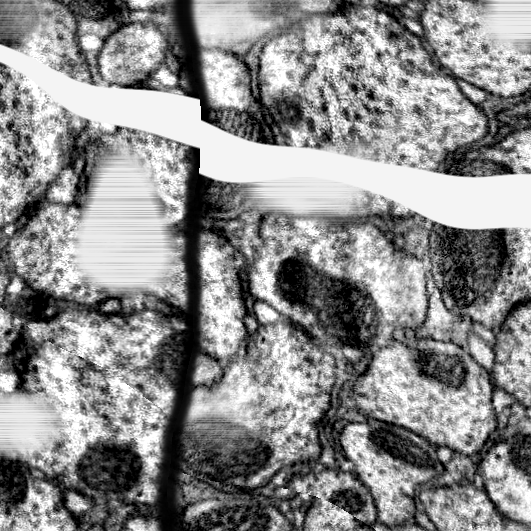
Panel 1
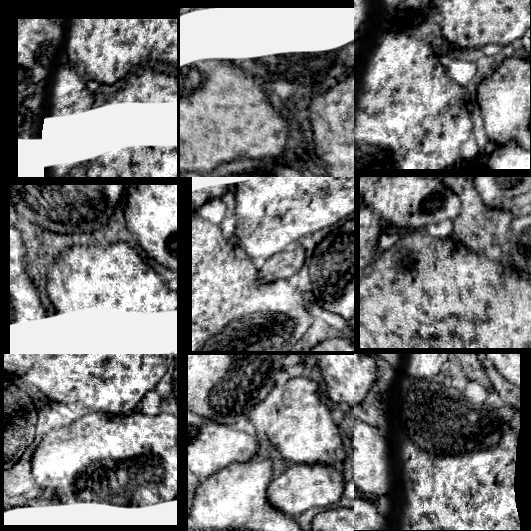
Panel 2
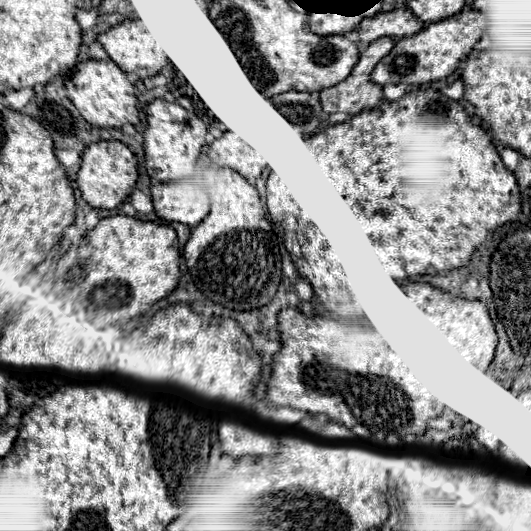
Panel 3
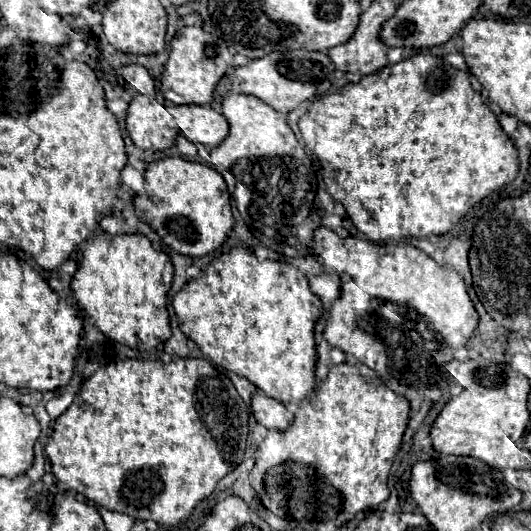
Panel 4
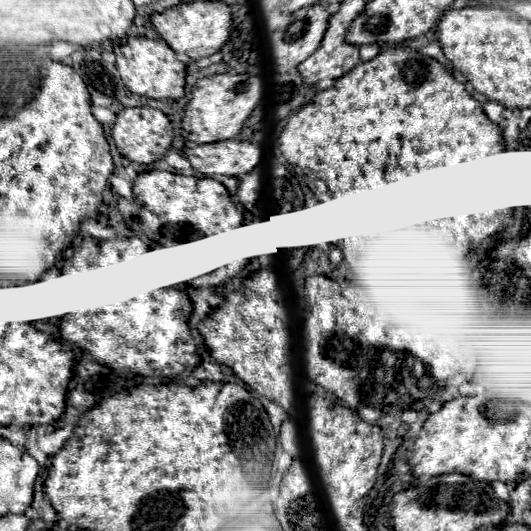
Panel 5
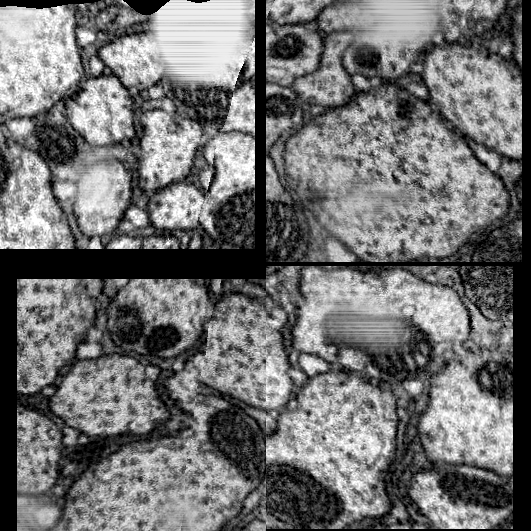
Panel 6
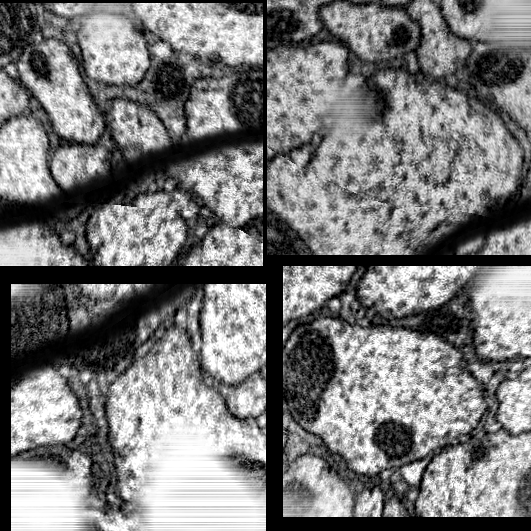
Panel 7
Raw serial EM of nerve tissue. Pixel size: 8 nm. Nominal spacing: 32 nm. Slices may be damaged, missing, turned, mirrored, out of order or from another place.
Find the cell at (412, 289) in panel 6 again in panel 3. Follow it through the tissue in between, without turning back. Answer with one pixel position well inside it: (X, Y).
(369, 375)

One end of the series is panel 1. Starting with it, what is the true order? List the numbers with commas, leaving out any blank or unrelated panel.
1, 6, 2, 3, 5, 4, 7

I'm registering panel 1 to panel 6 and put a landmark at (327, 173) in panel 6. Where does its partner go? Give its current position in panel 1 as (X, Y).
(304, 83)

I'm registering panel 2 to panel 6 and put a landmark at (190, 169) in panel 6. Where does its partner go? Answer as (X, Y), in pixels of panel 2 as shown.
(283, 452)

